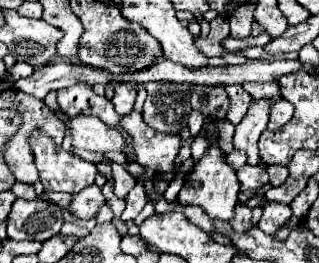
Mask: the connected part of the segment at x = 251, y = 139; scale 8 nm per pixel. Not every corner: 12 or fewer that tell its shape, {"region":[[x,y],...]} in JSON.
{"region":[[272,100],[252,102],[236,126],[234,146],[260,160],[256,144],[266,130]]}

